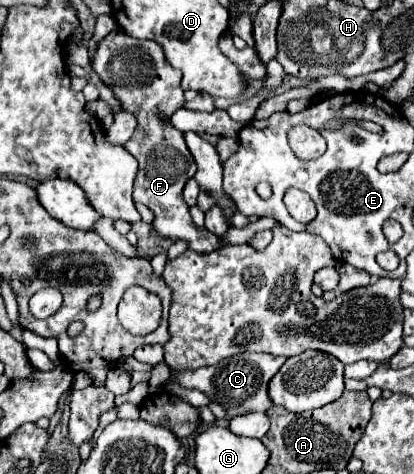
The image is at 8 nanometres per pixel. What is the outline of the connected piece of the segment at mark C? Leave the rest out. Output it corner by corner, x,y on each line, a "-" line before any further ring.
238,353
232,359
224,359
212,367
200,367
196,371
178,371
172,381
188,389
198,389
206,393
214,403
222,405
230,417
246,415
252,411
266,411
272,401
268,399
268,381
282,367
284,357
272,357
268,353

